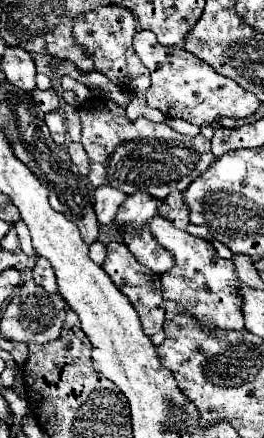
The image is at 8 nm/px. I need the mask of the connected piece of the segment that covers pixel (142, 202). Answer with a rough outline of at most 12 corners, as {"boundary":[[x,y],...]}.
{"boundary":[[127,196],[115,220],[123,242],[143,266],[163,274],[175,264],[155,244],[149,218],[153,196]]}

